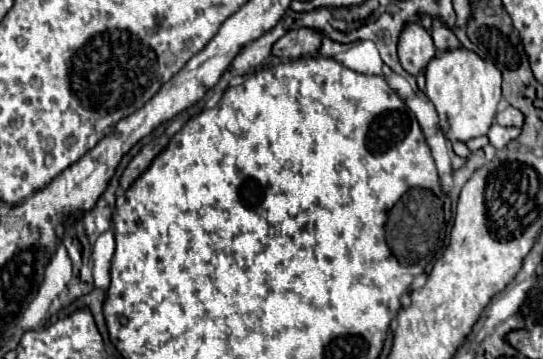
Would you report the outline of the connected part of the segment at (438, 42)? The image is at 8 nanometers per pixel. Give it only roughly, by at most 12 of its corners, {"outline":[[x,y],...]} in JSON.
{"outline":[[432,17],[432,39],[438,51],[454,49],[460,41],[438,17]]}

